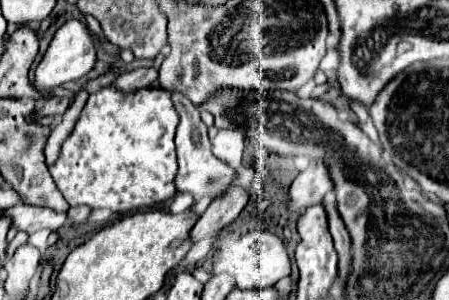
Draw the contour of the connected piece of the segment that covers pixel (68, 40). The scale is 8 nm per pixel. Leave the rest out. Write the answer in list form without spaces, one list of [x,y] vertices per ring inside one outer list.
[[[71,19],[55,33],[53,41],[49,43],[41,63],[35,69],[33,87],[41,95],[41,101],[47,101],[47,99],[53,97],[51,91],[55,87],[59,87],[61,83],[67,83],[67,81],[81,79],[83,75],[87,75],[93,69],[93,65],[95,65],[95,39],[93,39],[93,35],[89,33],[89,29],[83,21]]]

